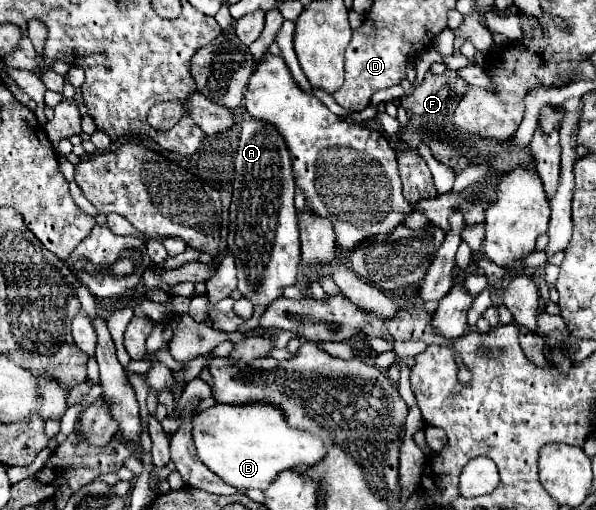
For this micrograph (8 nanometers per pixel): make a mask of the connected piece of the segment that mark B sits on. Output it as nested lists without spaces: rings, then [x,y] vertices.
[[[262,403],[246,407],[212,405],[194,417],[192,437],[200,461],[238,491],[266,489],[278,471],[314,465],[324,455],[324,445],[318,437],[290,429],[276,407]]]

